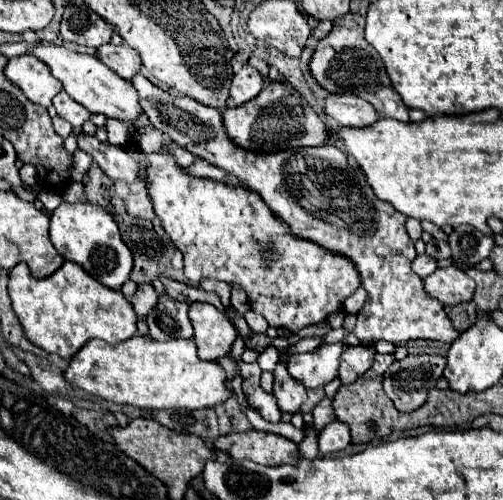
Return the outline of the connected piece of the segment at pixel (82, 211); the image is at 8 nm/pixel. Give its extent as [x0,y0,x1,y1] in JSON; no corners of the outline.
[49,201,133,289]

